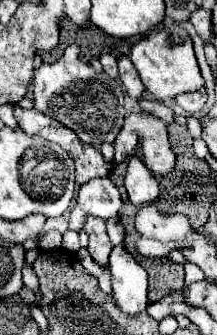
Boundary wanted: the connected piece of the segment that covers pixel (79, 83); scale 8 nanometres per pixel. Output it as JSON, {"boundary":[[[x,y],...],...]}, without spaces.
{"boundary":[[[68,48],[64,56],[54,64],[42,64],[34,76],[34,108],[50,118],[62,122],[70,130],[74,130],[82,142],[102,144],[114,142],[124,122],[124,90],[112,80],[106,72],[96,74],[90,64],[84,64],[78,58],[74,48]]]}

